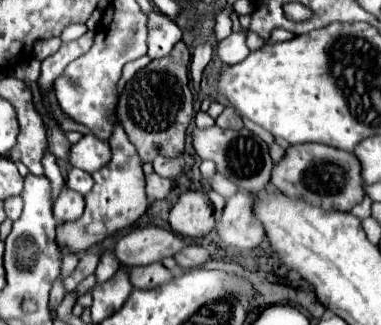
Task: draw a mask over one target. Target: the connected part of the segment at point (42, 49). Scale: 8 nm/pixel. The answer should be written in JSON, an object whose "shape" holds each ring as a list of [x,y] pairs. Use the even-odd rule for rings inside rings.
{"shape":[[[51,38],[51,40],[43,40],[43,42],[35,42],[35,58],[37,60],[45,60],[47,56],[55,54],[61,48],[61,38]]]}

